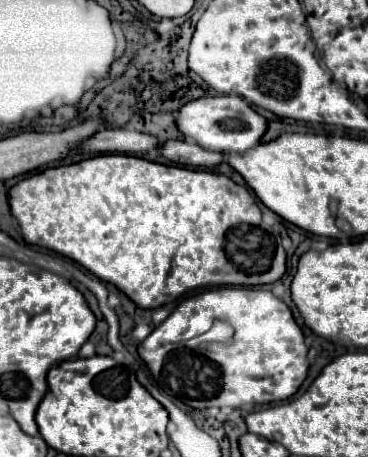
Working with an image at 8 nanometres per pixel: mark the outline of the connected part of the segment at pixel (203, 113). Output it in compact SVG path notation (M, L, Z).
M215 96L187 102L179 110L177 128L185 134L187 140L193 140L207 150L241 154L259 144L259 140L267 132L267 118L257 114L241 96Z

